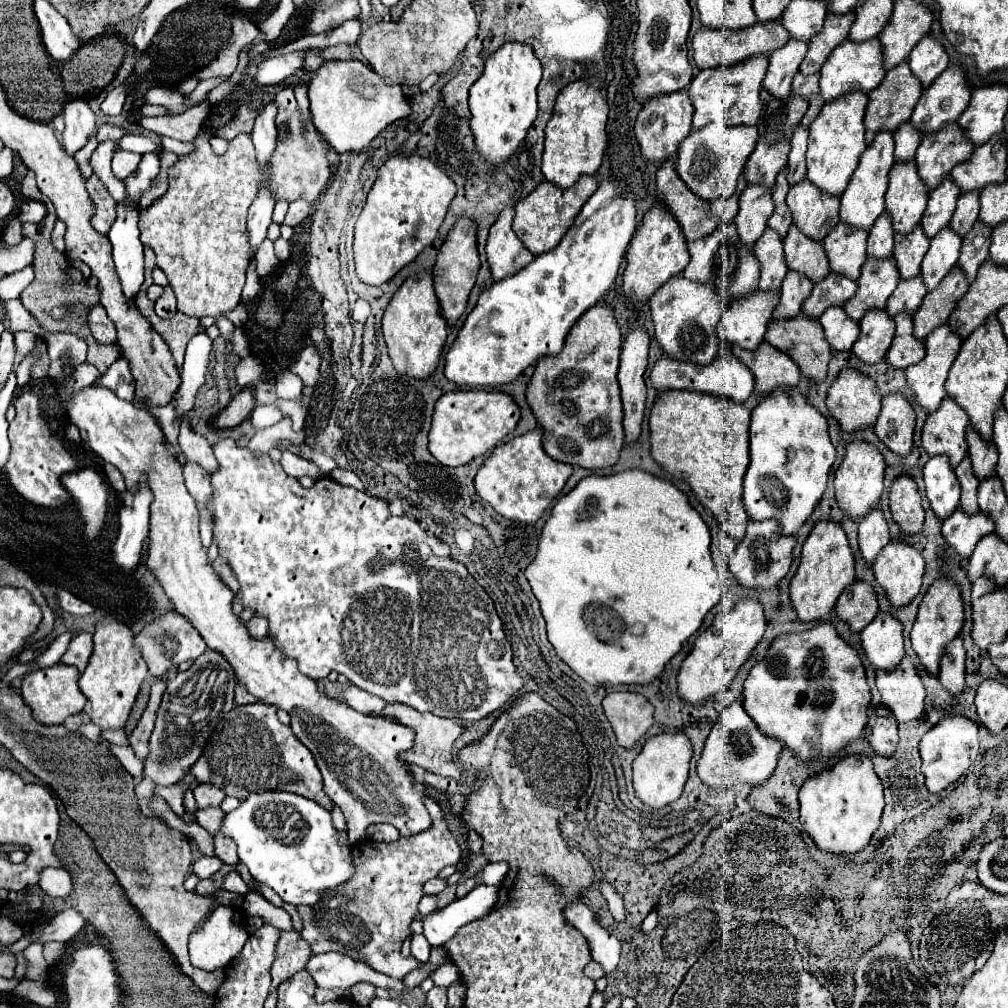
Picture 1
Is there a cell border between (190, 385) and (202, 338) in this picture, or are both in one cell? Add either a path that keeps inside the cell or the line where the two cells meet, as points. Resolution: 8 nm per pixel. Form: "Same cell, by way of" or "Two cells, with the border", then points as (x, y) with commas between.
Same cell, by way of (198, 362)

